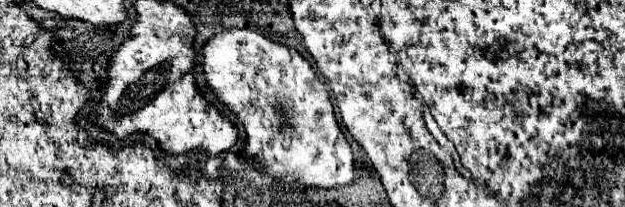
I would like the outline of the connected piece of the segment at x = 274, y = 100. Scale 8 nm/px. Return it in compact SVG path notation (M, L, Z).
M229 29L219 35L213 35L203 45L201 67L205 73L207 87L211 93L241 121L245 127L247 143L243 149L245 159L253 159L263 173L283 183L301 183L307 187L331 189L347 185L353 179L353 155L351 147L341 133L329 93L311 65L301 57L299 51L273 43L261 33L249 29Z

